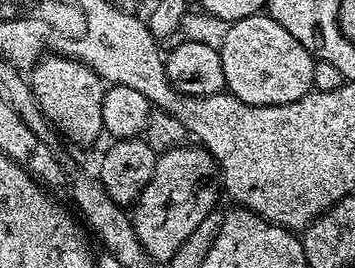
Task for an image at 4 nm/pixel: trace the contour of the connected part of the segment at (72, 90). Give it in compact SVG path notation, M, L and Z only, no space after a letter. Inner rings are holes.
M50 53L32 67L27 79L39 109L62 135L65 133L81 146L89 146L97 137L102 137L103 96L107 83L91 67L73 58Z

